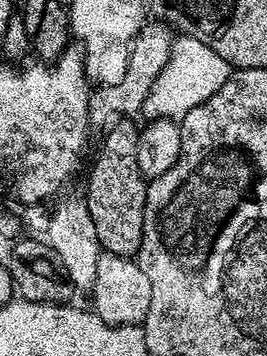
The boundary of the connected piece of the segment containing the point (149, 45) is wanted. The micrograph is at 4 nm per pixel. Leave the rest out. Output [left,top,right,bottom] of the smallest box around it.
[89,20,174,134]

